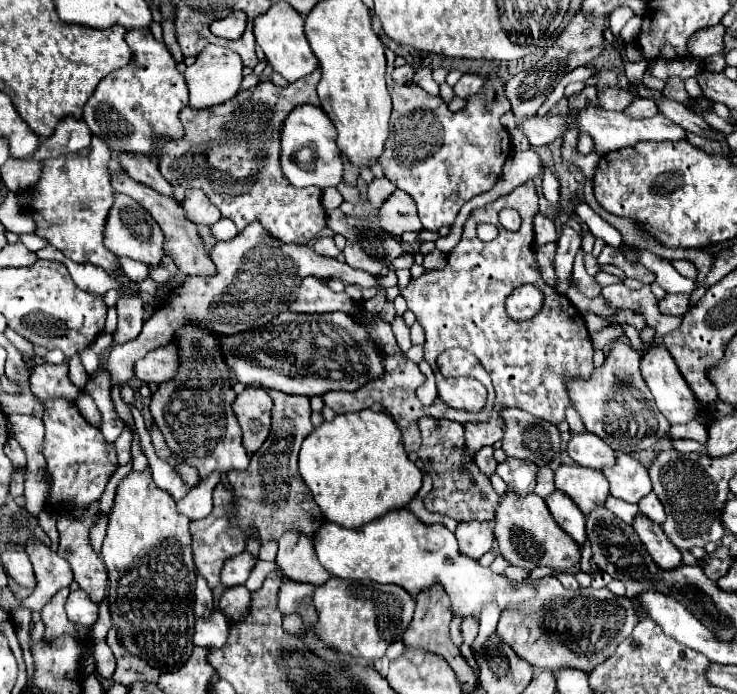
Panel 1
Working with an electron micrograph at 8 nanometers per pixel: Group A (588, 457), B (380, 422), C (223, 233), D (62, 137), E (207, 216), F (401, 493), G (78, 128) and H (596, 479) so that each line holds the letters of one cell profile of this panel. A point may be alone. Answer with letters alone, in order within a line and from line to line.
A
B F
C
D G
E
H

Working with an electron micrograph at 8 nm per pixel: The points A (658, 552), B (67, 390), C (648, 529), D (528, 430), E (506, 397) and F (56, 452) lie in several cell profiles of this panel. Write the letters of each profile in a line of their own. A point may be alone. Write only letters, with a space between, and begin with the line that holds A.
A C
B
D
E
F

